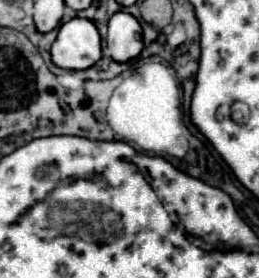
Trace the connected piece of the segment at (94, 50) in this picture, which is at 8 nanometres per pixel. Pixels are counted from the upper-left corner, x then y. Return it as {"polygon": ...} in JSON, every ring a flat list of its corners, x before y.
{"polygon":[[74,17,68,23,64,23,58,31,58,37,52,45,52,61,62,69,88,69,96,61,100,61,100,33,96,25,88,19]]}

